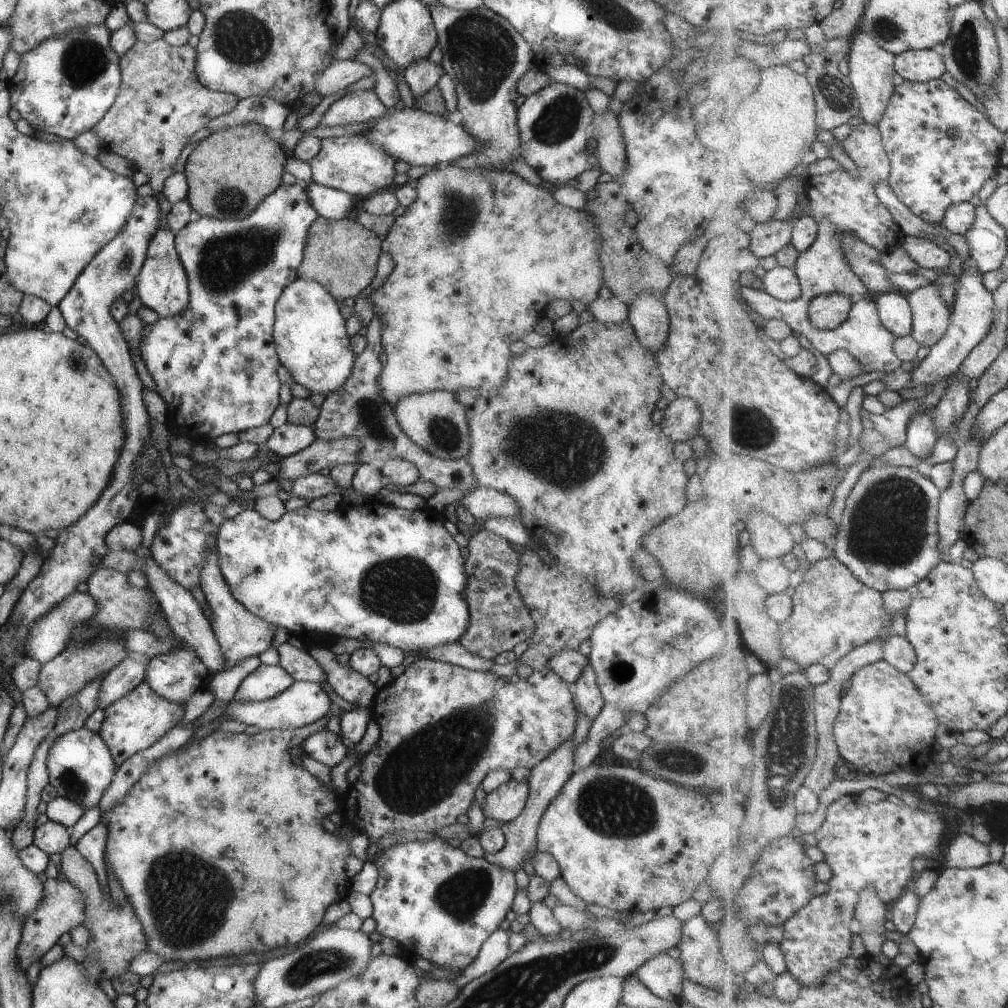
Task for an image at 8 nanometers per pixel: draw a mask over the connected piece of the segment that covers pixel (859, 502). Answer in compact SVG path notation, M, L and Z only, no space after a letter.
M881 461L873 463L859 475L846 498L846 506L833 544L835 558L847 566L859 582L879 592L917 588L937 565L947 561L947 550L943 550L938 523L941 497L942 490L929 476L927 469L893 466Z

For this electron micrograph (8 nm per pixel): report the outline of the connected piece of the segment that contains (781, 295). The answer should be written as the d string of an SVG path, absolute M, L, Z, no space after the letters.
M781 265L760 273L759 283L770 298L780 301L794 301L802 295L802 286L796 271Z

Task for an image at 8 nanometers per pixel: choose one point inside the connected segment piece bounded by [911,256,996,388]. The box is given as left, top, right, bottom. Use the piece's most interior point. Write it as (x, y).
(973, 316)

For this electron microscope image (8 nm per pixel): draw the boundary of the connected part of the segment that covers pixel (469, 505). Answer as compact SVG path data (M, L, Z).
M475 486L459 502L456 501L451 508L454 507L463 507L475 519L481 518L481 520L497 516L501 516L501 518L508 516L512 519L520 518L519 505L514 498L487 487Z

